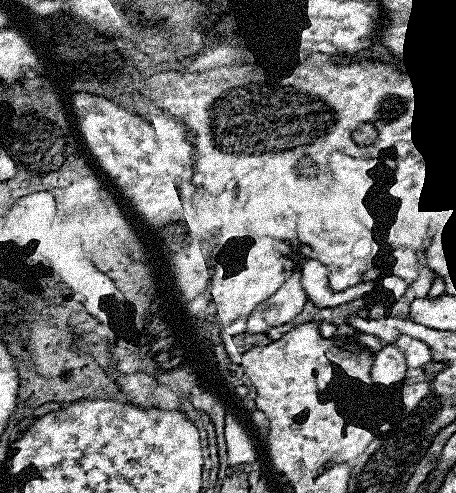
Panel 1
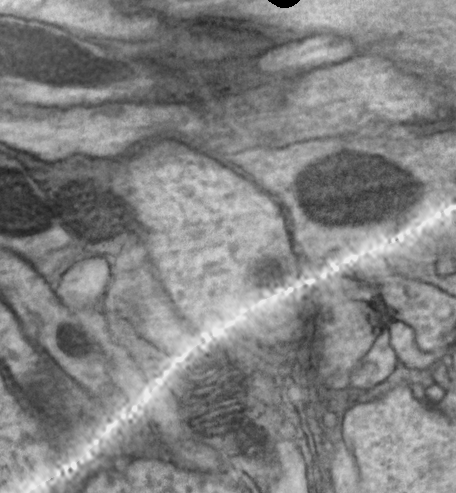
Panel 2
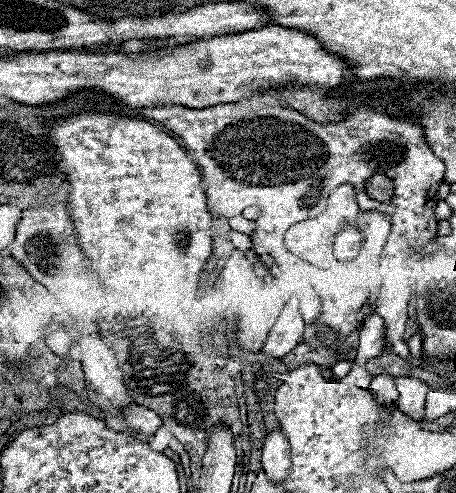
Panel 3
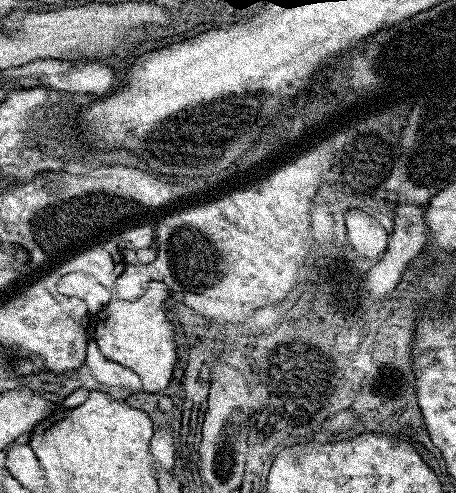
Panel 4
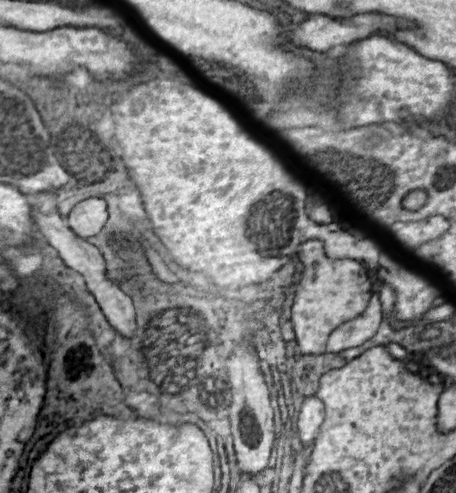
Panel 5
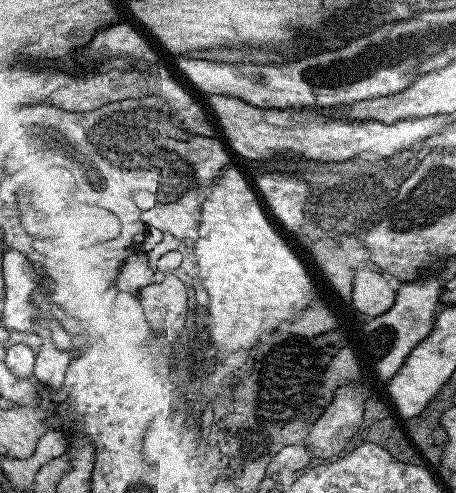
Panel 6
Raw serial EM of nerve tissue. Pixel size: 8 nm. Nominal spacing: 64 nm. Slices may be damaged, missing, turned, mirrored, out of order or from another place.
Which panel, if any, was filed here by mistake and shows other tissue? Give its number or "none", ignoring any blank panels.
none

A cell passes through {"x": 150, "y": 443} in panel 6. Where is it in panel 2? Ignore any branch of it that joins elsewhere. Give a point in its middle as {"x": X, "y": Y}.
{"x": 345, "y": 470}

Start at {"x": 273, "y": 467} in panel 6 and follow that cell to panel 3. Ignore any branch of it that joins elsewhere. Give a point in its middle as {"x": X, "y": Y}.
{"x": 149, "y": 423}

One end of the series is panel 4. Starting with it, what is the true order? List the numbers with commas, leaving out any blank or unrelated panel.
4, 5, 1, 2, 3, 6

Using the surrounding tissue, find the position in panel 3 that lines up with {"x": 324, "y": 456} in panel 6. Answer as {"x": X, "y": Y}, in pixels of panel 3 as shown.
{"x": 124, "y": 426}

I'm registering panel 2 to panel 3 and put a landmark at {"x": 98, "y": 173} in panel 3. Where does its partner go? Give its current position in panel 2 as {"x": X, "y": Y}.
{"x": 183, "y": 223}

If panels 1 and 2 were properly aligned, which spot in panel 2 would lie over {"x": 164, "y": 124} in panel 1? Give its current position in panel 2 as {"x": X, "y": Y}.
{"x": 257, "y": 198}

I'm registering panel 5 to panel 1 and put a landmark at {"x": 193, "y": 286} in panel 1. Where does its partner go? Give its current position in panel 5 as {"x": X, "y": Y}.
{"x": 273, "y": 269}

